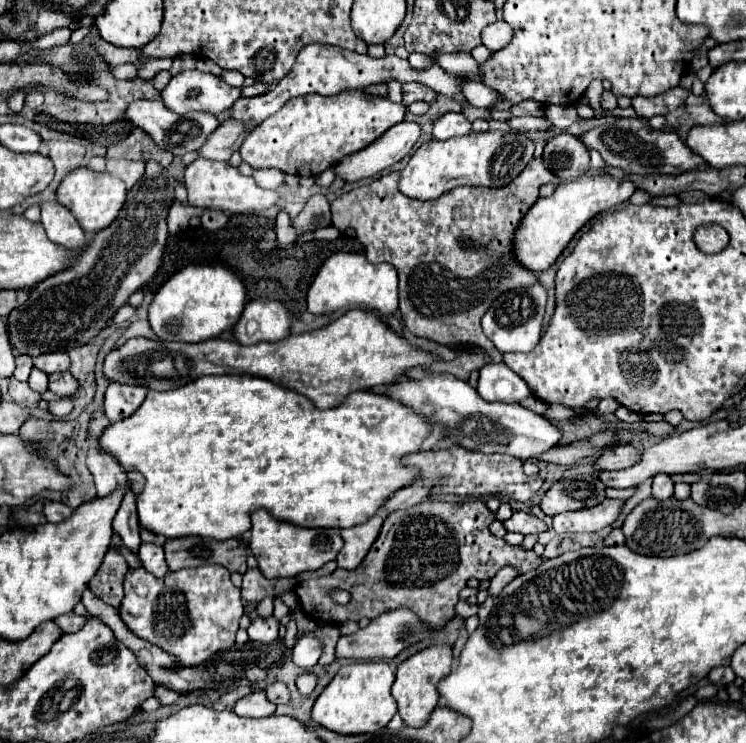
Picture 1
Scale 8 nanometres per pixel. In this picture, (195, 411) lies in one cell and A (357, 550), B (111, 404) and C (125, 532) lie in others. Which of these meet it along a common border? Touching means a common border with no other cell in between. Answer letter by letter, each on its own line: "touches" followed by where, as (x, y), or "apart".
A: touches (359, 523)
B: touches (134, 412)
C: touches (137, 512)

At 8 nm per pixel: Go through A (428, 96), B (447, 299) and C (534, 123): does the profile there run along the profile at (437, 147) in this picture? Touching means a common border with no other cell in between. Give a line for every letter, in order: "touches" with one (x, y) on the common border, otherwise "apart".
A: apart
B: touches (458, 186)
C: touches (517, 131)

